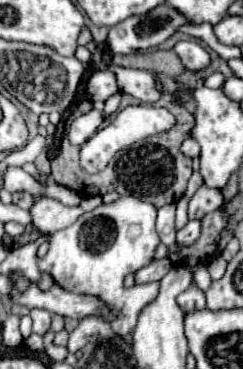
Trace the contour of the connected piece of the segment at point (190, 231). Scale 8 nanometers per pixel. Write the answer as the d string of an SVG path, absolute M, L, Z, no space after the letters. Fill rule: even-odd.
M190 220L182 230L178 230L176 240L180 244L192 244L198 236L200 236L200 222L198 220Z

